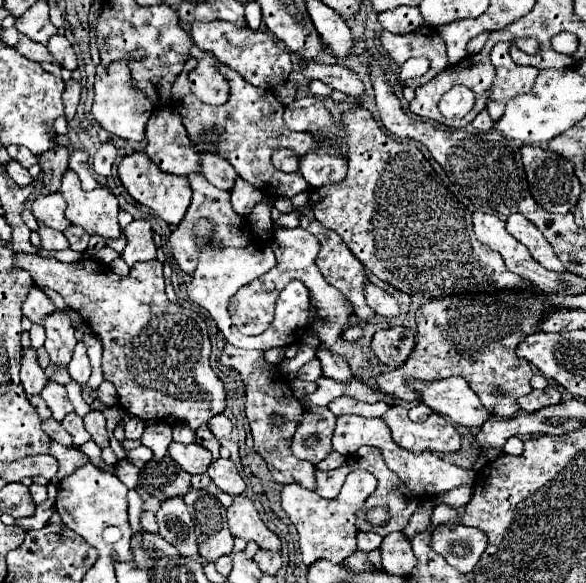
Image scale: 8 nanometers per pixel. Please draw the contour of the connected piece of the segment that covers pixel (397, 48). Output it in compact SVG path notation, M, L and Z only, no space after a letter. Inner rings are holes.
M423 25L417 31L403 35L383 30L380 33L380 41L387 51L387 55L391 57L391 61L397 63L397 65L403 65L411 57L431 59L431 69L429 69L427 75L405 81L405 85L409 85L413 89L419 87L421 83L431 81L437 73L445 71L451 65L451 61L447 57L447 47L445 47L443 39L439 37L439 33L435 31L435 27L425 27Z

